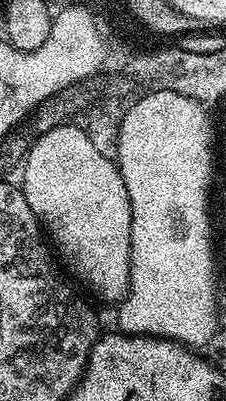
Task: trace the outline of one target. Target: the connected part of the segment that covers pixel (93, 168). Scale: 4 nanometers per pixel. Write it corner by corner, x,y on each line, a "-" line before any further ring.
56,129
40,145
29,144
23,169
26,203
30,203
30,211
42,223
66,269
68,264
67,272
85,281
102,300
123,301
130,283
132,208
116,169
76,129

